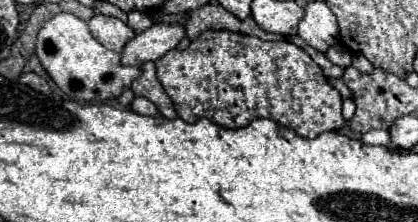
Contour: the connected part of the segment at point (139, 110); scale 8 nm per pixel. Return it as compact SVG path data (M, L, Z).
M136 98L136 100L132 102L130 108L132 108L136 114L144 114L144 116L158 116L156 106L154 106L150 100L146 100L146 98Z

